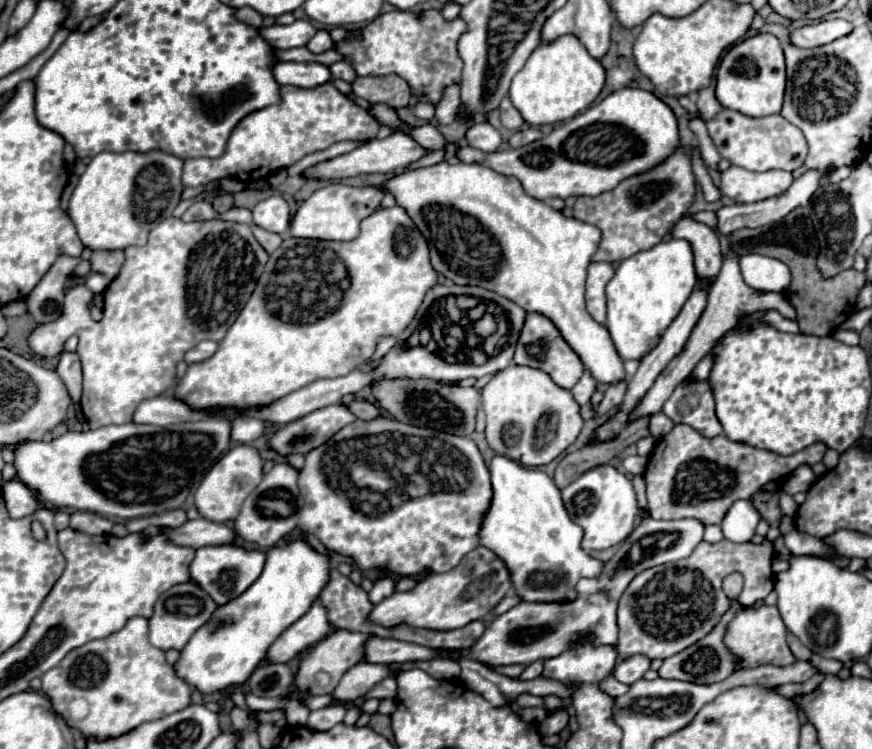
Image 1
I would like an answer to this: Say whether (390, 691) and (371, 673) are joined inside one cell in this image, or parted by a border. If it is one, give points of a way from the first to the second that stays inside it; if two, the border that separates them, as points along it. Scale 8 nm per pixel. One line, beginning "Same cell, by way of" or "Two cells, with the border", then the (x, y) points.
Two cells, with the border (364, 697), (378, 682), (380, 682), (380, 680), (383, 680), (388, 676), (393, 676)

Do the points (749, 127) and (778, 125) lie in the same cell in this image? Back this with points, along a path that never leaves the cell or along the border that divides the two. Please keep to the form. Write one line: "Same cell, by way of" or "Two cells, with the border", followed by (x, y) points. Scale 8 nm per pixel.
Same cell, by way of (764, 124)

